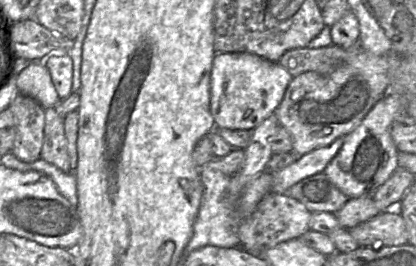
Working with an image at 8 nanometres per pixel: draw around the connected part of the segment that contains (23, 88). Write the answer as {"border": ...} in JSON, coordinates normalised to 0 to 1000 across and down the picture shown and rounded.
{"border":[[[108,222],[77,229],[43,278],[38,316],[46,350],[82,368],[106,406],[132,402],[144,380]]]}

